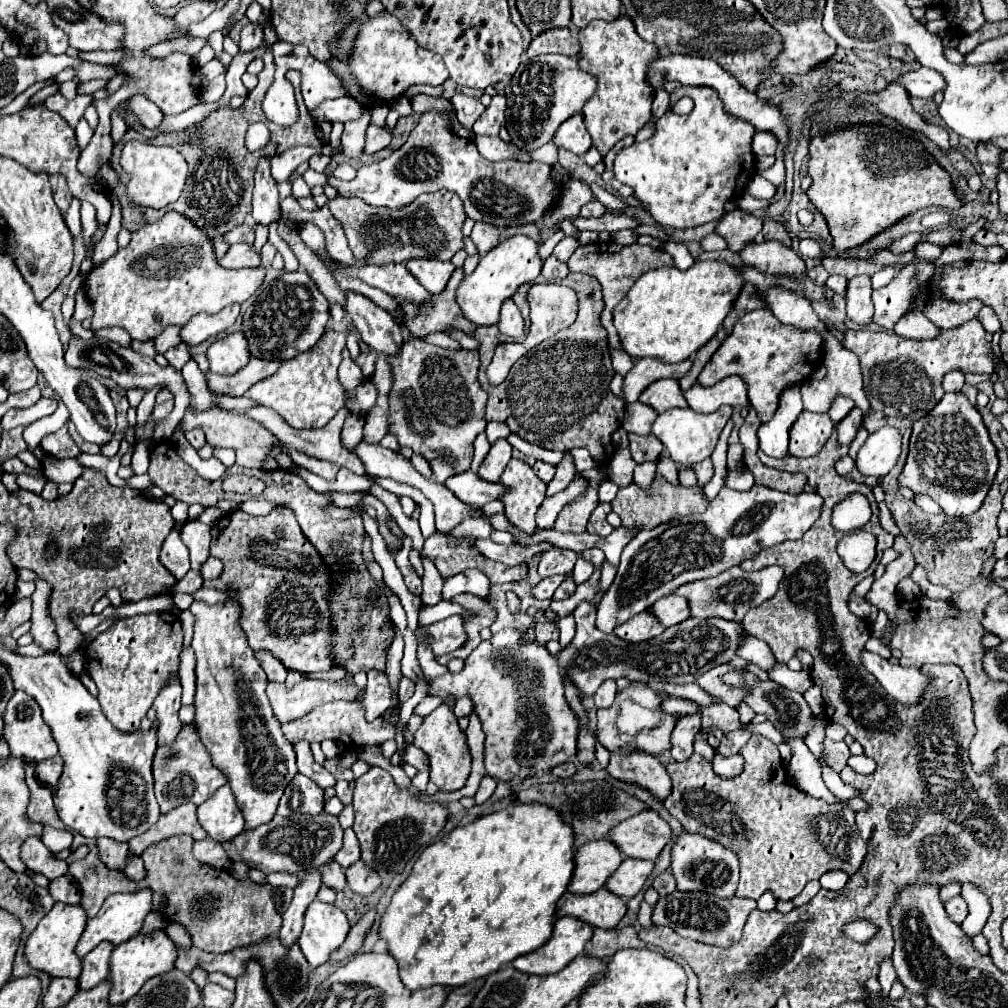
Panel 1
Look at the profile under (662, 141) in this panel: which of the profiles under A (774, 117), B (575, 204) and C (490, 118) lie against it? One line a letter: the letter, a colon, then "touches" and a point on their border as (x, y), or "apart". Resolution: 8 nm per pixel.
A: touches (722, 103)
B: apart
C: apart

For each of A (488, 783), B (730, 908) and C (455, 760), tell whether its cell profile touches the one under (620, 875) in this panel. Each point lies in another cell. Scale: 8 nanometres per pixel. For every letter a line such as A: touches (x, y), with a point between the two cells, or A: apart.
A: apart
B: apart
C: apart

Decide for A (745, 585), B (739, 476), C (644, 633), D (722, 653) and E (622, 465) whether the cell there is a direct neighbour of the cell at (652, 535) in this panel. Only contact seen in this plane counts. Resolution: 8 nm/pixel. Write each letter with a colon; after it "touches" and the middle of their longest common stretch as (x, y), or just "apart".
A: touches (706, 577)
B: touches (738, 489)
C: touches (629, 619)
D: touches (598, 627)
E: apart

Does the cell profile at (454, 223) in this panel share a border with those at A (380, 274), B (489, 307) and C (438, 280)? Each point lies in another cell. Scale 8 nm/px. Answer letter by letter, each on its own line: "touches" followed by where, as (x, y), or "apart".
A: touches (383, 264)
B: apart
C: touches (428, 257)

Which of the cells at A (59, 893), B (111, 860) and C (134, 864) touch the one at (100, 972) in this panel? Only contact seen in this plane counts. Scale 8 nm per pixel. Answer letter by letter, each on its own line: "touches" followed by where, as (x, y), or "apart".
A: apart
B: apart
C: apart

